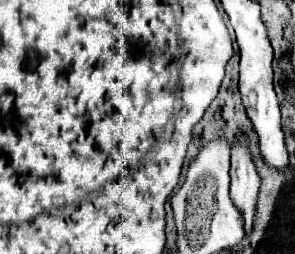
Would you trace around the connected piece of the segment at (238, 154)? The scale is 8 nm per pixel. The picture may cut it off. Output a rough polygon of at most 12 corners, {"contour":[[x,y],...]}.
{"contour":[[245,140],[231,148],[231,200],[253,230],[259,182]]}

